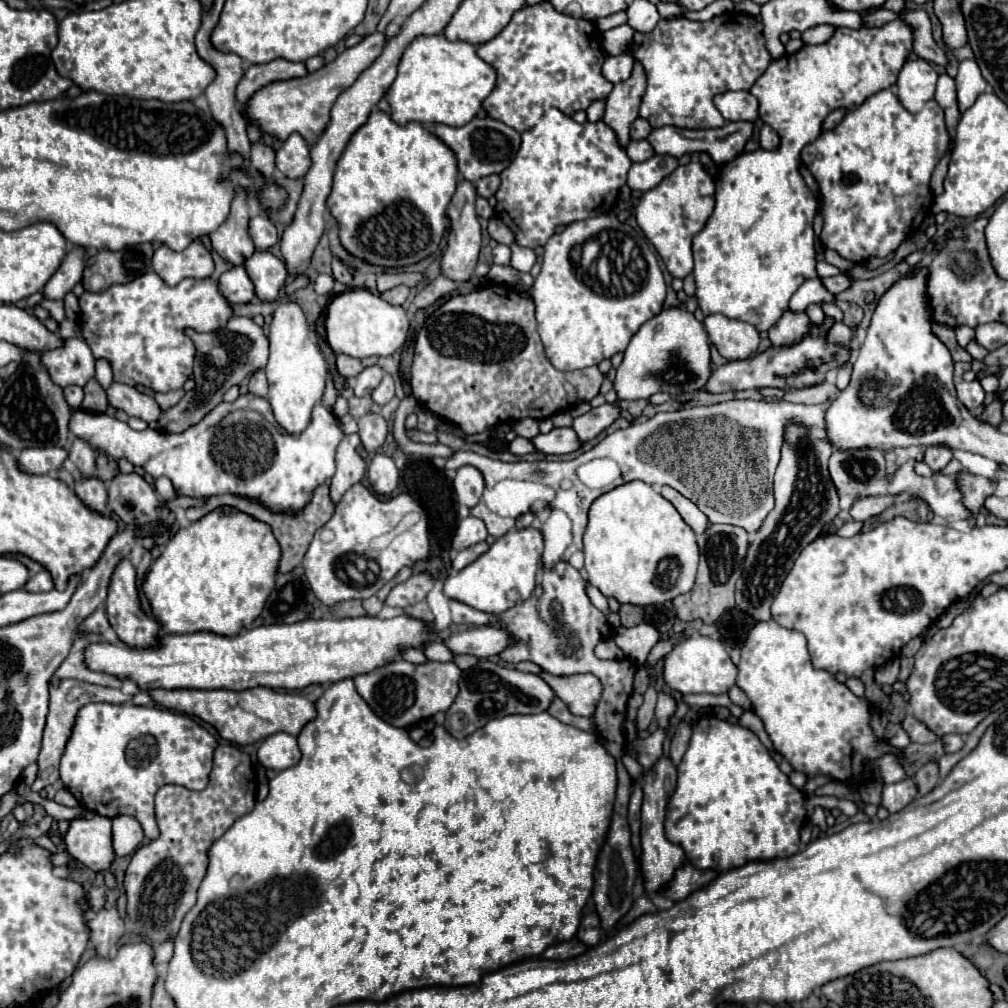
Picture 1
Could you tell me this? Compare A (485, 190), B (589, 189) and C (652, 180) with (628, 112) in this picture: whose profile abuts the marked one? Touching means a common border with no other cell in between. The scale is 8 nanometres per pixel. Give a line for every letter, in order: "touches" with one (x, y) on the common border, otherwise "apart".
A: apart
B: touches (614, 133)
C: apart

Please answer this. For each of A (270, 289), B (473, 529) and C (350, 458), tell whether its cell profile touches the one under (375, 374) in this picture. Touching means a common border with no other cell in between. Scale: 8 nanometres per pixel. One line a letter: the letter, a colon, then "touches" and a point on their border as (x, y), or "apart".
A: apart
B: apart
C: apart

